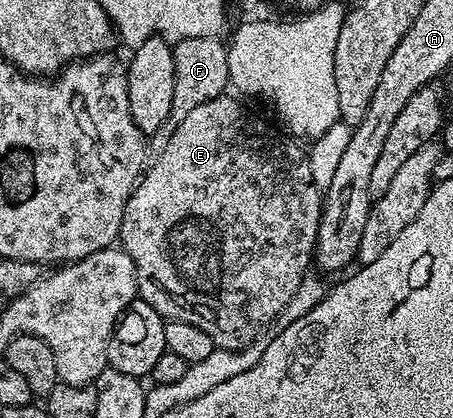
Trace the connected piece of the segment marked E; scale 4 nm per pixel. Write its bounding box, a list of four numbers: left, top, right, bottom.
[118,92,323,350]

